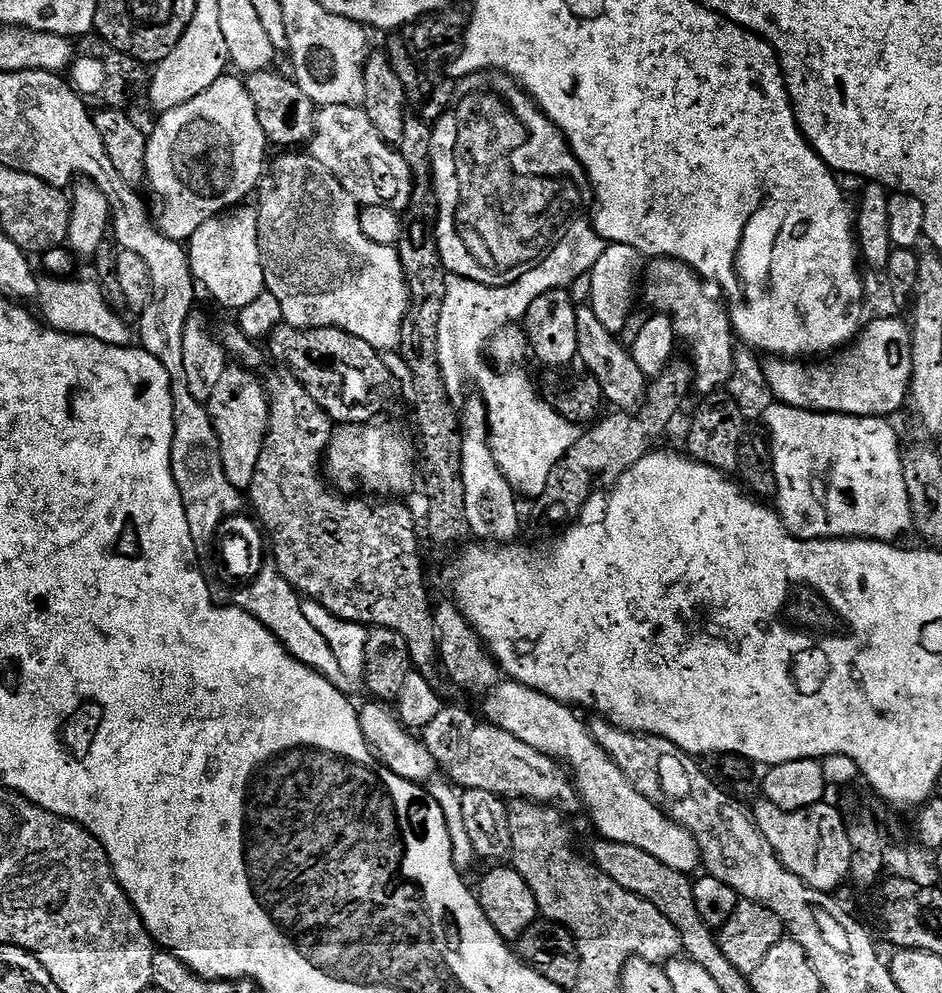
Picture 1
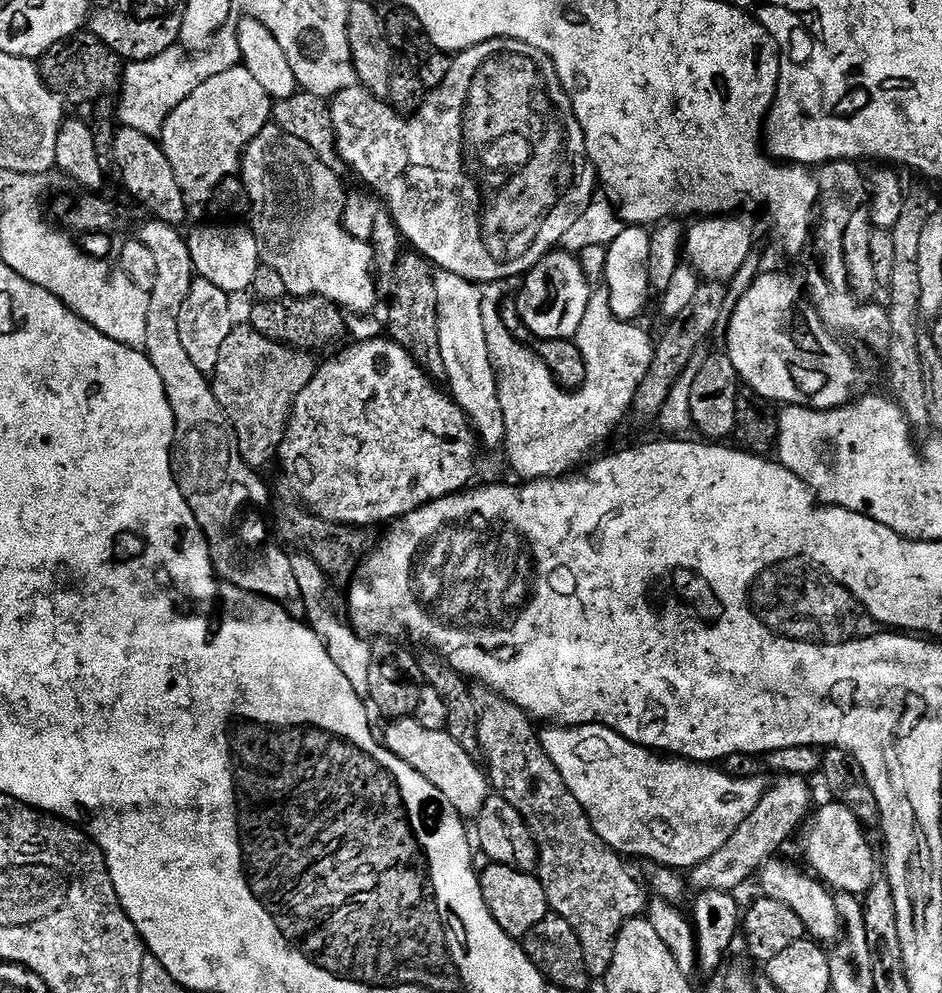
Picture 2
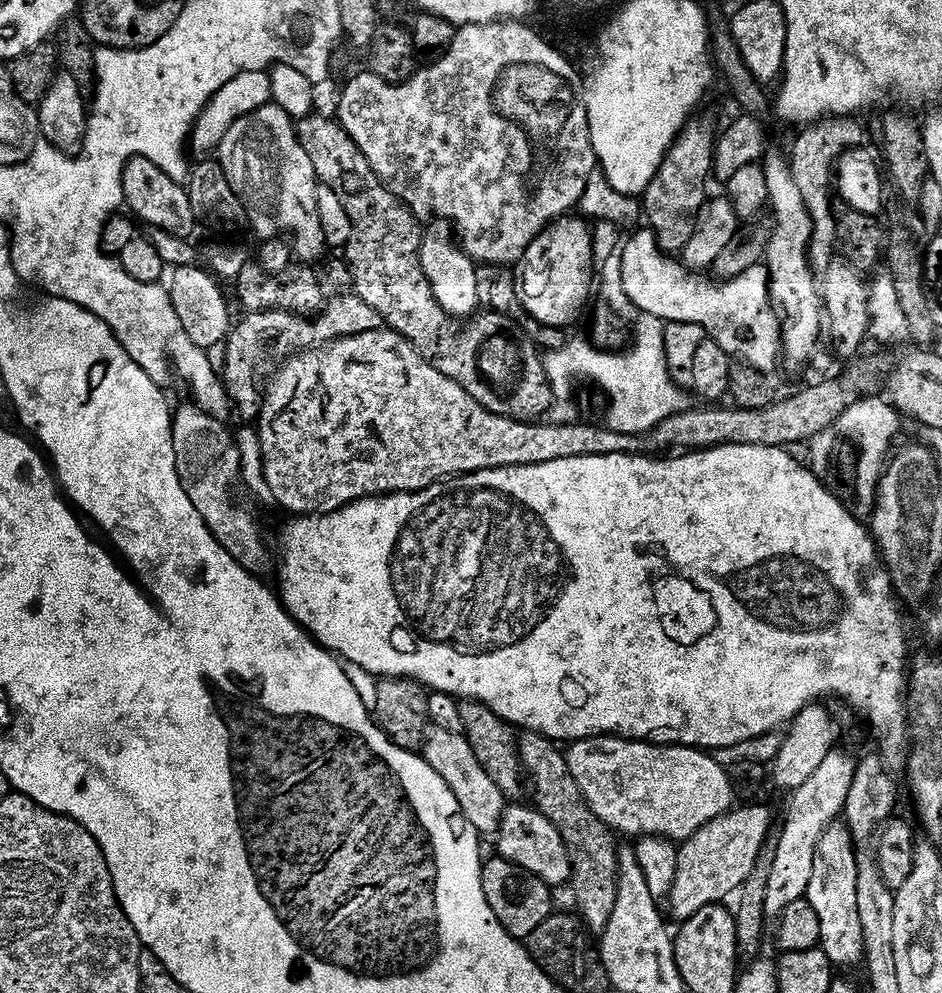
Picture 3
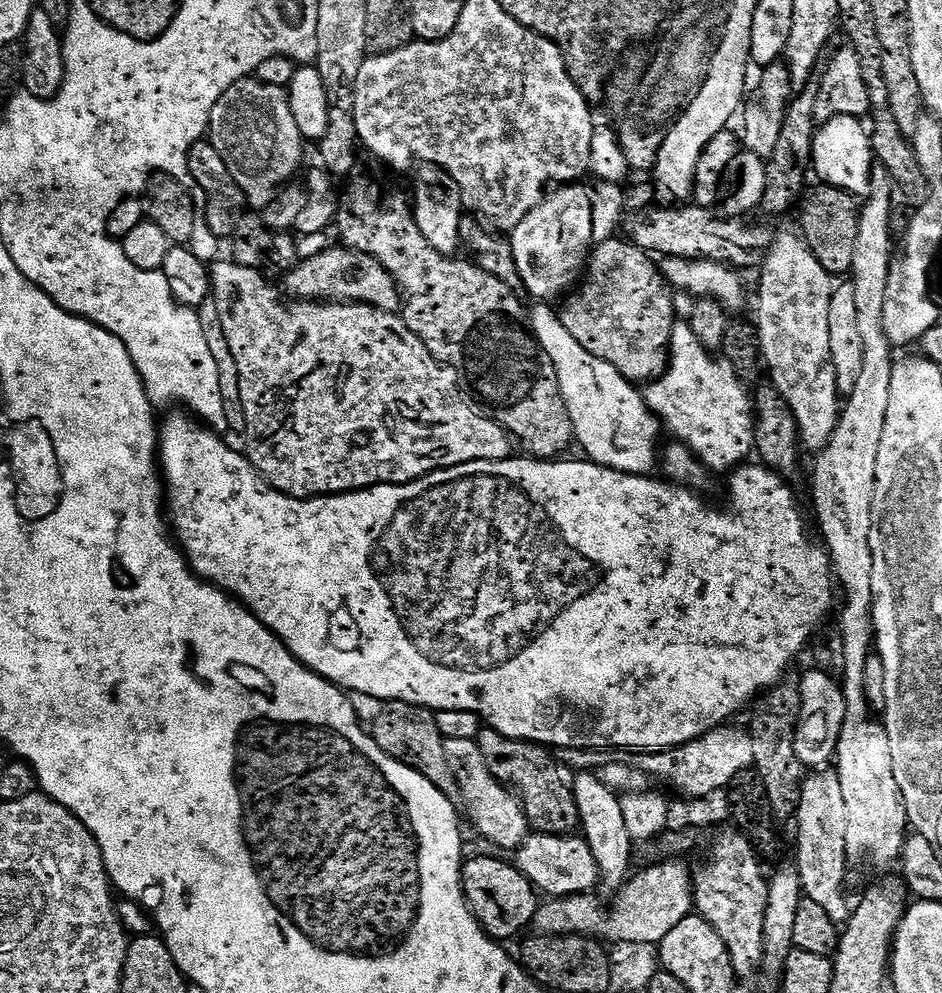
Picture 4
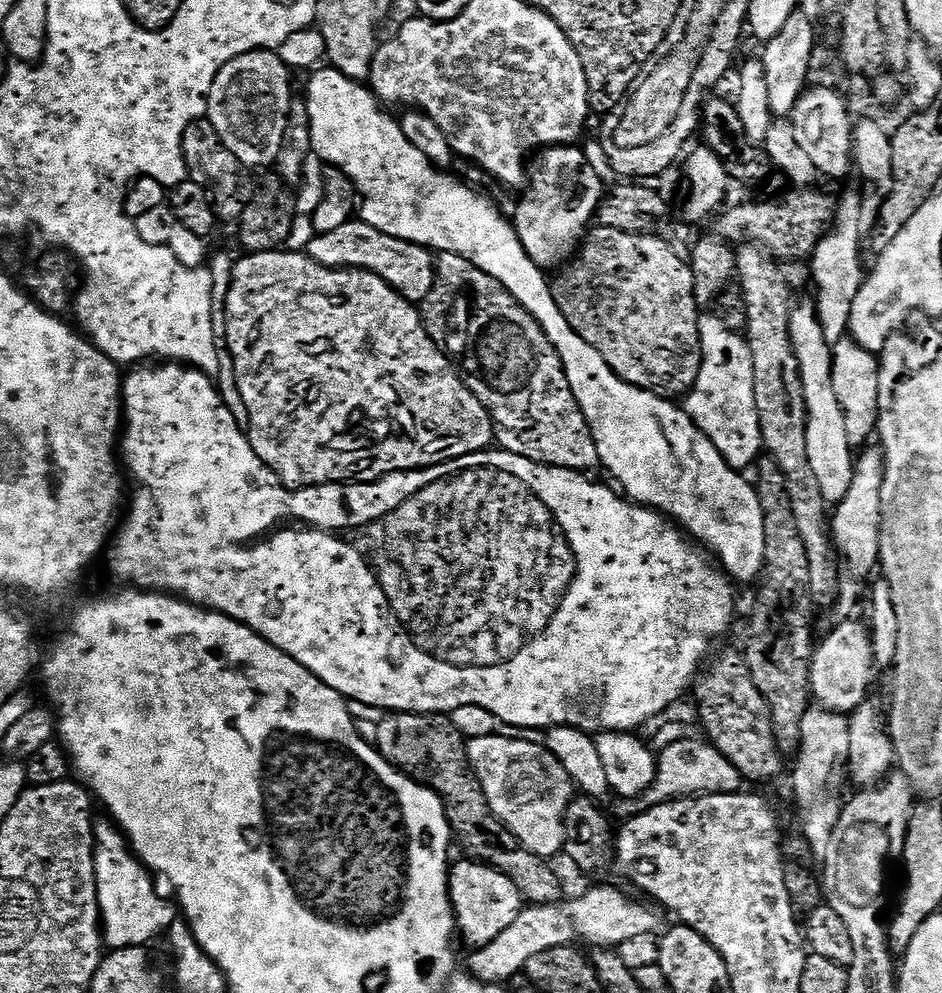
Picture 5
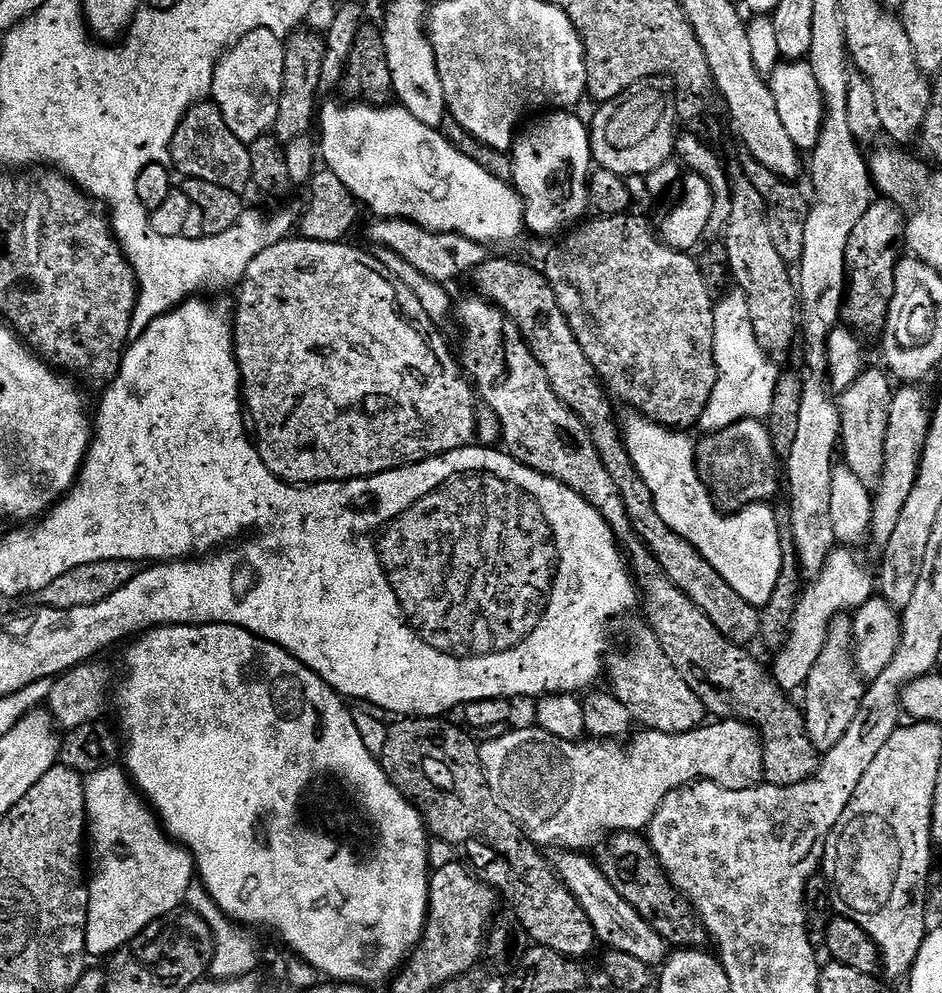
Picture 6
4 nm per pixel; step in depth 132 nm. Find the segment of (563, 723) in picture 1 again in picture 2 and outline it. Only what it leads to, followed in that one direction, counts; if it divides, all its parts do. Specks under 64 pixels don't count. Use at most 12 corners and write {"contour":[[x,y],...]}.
{"contour":[[601,724],[540,741],[602,842],[697,868],[770,787]]}

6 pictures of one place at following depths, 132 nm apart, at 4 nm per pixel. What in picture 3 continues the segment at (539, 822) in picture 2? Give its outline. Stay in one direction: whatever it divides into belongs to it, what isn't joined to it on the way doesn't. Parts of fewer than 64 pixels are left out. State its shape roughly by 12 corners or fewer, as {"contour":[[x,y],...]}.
{"contour":[[535,732],[518,740],[531,803],[561,835],[579,915],[603,933],[618,850]]}

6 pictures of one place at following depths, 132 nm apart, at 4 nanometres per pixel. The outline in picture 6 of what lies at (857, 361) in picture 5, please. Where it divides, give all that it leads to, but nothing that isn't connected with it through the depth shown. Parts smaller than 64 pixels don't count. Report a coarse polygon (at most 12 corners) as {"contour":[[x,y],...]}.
{"contour":[[871,368],[838,396],[846,466],[869,486],[884,475],[894,395]]}

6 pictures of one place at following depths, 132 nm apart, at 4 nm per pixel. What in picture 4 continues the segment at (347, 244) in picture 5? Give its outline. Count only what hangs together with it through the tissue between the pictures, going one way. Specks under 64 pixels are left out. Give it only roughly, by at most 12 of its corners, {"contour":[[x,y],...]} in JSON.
{"contour":[[313,251],[283,277],[296,300],[401,311],[394,278],[370,254]]}

